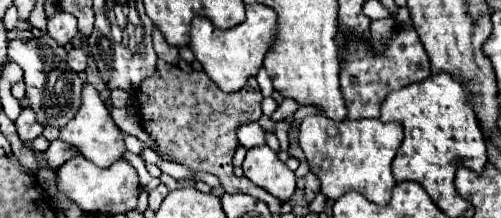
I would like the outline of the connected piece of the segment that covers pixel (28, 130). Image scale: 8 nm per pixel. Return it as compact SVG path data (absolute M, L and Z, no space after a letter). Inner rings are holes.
M24 107L20 117L16 119L16 129L18 129L18 135L22 141L30 141L30 139L36 139L38 135L42 135L42 123L38 123L34 111L30 107Z

